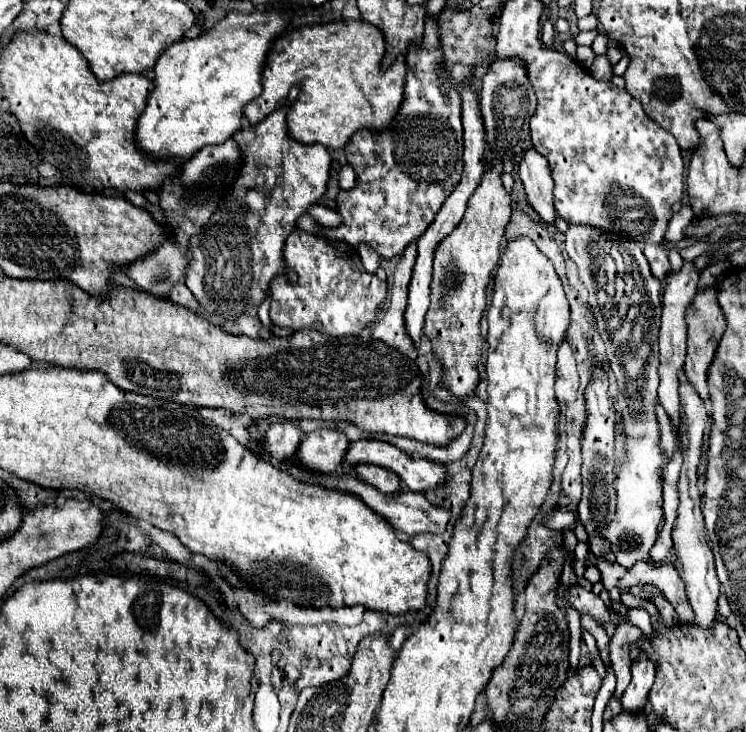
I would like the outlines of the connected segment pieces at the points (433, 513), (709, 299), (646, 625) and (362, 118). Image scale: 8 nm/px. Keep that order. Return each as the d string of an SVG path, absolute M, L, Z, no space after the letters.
M304 473L306 479L310 481L318 481L326 487L336 487L336 489L342 489L342 491L350 491L354 495L358 495L372 511L376 511L378 515L382 515L400 535L408 535L408 537L414 537L418 533L444 533L446 531L446 525L450 521L450 511L448 509L442 509L442 507L436 507L432 505L430 501L426 501L426 497L422 493L414 493L414 491L402 491L402 493L392 493L392 495L386 495L374 487L370 487L368 483L362 483L360 479L356 479L354 475L346 473L346 475L340 475L338 479L334 477L320 477L320 475L312 475L312 473Z
M704 287L696 293L694 301L690 303L690 309L686 309L686 325L688 325L688 353L686 353L686 363L684 363L684 375L696 387L700 397L706 399L708 397L706 371L712 363L718 341L726 329L726 319L724 319L722 309L716 301L716 289L714 287Z
M632 608L628 612L628 621L639 627L646 637L652 639L652 625L649 613L643 608Z
M336 21L324 25L302 26L284 33L270 49L264 69L264 91L250 101L244 117L250 125L266 119L272 111L286 103L290 87L302 81L296 103L288 105L288 131L306 145L322 143L326 149L344 149L352 135L362 129L382 133L396 117L406 83L406 57L388 67L388 77L382 71L382 57L386 53L384 33L368 21Z

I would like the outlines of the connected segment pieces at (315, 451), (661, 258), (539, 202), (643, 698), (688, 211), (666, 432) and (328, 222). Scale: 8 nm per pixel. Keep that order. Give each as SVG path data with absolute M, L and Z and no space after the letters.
M316 429L302 437L298 447L298 465L314 469L314 473L332 473L348 447L348 439L342 431Z
M664 243L658 245L646 245L644 247L644 255L650 263L652 273L662 281L666 277L666 273L670 271L670 261L668 261L668 251L664 247Z
M526 149L524 159L518 167L518 175L524 183L528 201L534 207L534 211L540 215L542 221L554 223L556 211L552 203L552 177L548 161L542 155L538 155L538 151Z
M640 655L632 667L632 681L622 695L622 707L626 713L642 713L648 703L648 693L654 685L654 663Z
M684 203L684 205L682 205L682 209L680 209L678 213L674 213L674 215L672 215L672 219L670 219L670 223L668 223L668 229L666 229L664 239L666 239L668 243L678 245L678 243L680 243L680 239L684 237L684 229L692 223L692 219L694 219L692 205L690 205L690 203Z
M657 402L655 412L660 425L659 446L665 455L666 461L669 462L674 453L676 438L674 438L671 421L659 402Z
M322 203L318 205L310 205L310 211L306 211L318 225L322 227L338 227L340 225L340 215L328 207L324 207Z

